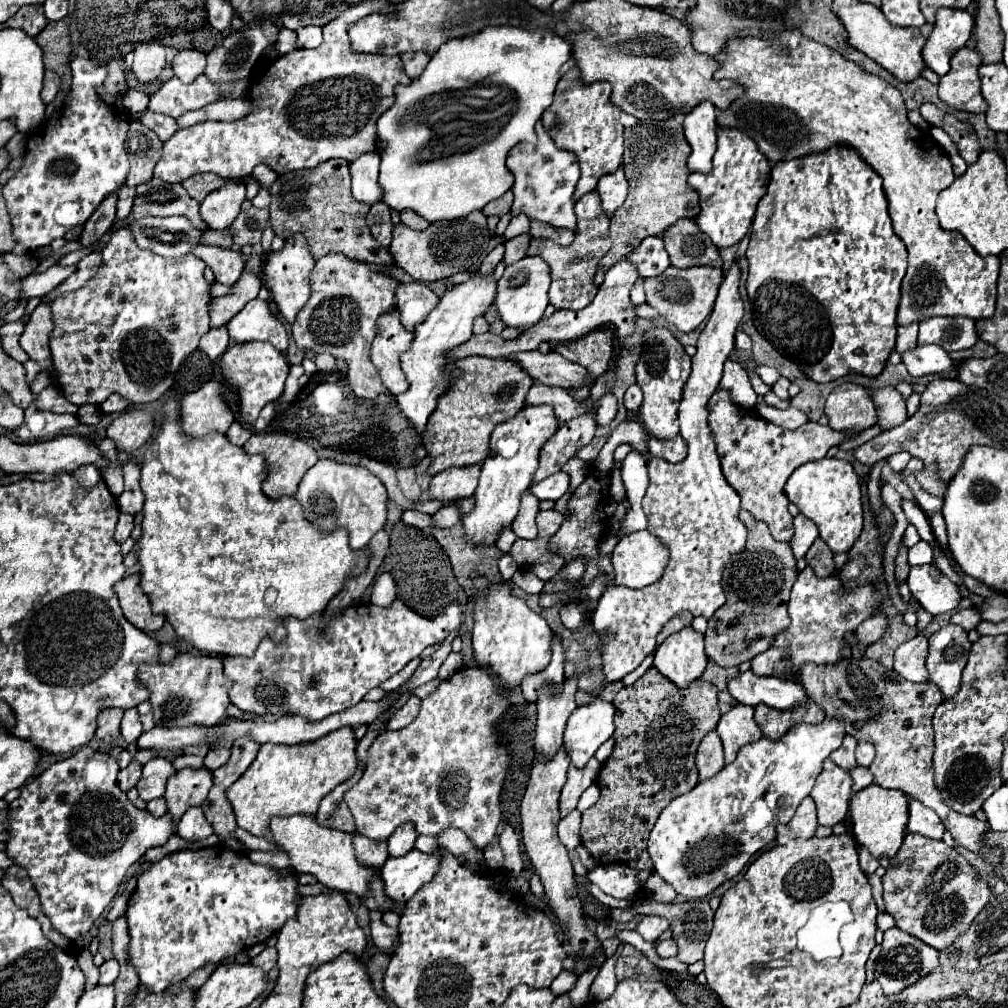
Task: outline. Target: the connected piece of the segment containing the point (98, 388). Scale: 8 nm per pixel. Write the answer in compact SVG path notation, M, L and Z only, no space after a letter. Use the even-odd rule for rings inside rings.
M126 226L126 228L120 228L116 232L112 232L110 240L106 242L106 246L102 248L102 266L98 268L98 272L78 290L72 290L72 292L66 292L62 296L58 296L54 302L52 302L52 314L54 314L54 332L50 334L50 350L52 350L52 364L54 364L54 382L56 386L62 390L62 394L66 396L68 402L76 404L76 406L82 406L82 404L94 404L94 406L100 406L112 392L118 392L122 394L130 404L144 404L144 402L154 402L158 400L174 382L174 374L176 370L180 368L180 364L184 362L184 358L188 354L192 354L196 348L198 348L198 340L210 330L208 326L208 308L210 308L210 284L204 280L204 262L190 254L182 260L174 260L174 258L164 258L164 256L158 256L154 252L148 252L148 250L142 250L138 248L134 236L132 236L132 230Z

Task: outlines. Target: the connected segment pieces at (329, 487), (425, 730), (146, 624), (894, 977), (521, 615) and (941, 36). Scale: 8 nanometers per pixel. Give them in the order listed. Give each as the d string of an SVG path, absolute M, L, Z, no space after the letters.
M318 460L302 478L294 496L304 506L304 516L322 530L346 528L350 534L350 546L360 550L368 540L386 526L388 518L388 494L384 484L364 466L342 464L336 460Z
M462 668L458 670L452 678L440 682L440 686L422 700L422 708L420 708L420 714L418 718L402 728L402 730L396 730L396 732L390 732L386 730L384 734L380 734L376 738L376 742L372 744L370 748L370 760L368 760L368 766L364 770L364 776L358 780L358 784L354 784L346 794L344 794L344 802L348 804L354 820L356 820L356 832L362 834L362 836L368 836L372 840L388 840L390 834L404 822L412 822L416 832L418 834L440 834L442 830L448 830L448 828L458 828L458 830L464 830L468 834L468 838L478 846L478 848L484 848L486 844L490 844L494 838L496 838L496 826L502 818L502 810L500 810L500 792L502 792L502 786L504 786L504 778L508 774L508 766L510 766L510 752L506 750L506 746L502 746L498 734L496 734L496 724L500 722L504 710L508 710L510 702L508 698L500 692L500 686L494 682L494 678L484 670L484 668Z
M130 574L114 584L114 592L118 594L122 612L130 624L140 628L142 632L156 632L164 626L166 618L160 614L152 614L150 600L140 588L140 574Z
M894 926L884 932L882 952L880 952L874 968L876 968L876 980L880 982L884 994L892 996L892 994L898 994L900 990L904 990L906 986L914 984L918 978L934 972L938 968L938 950L934 950L932 946L924 944L922 940L918 940Z
M474 574L474 590L472 646L476 660L488 662L490 670L506 686L518 686L524 676L544 670L550 664L554 638L546 620L532 612L522 598L516 598L506 582L490 582L484 576Z
M940 8L932 34L922 48L924 64L934 70L938 76L948 74L950 56L964 48L972 34L974 18L968 10L956 8Z

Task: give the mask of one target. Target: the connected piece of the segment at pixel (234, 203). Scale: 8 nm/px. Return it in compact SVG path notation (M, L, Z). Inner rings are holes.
M230 180L218 190L212 190L200 204L200 216L208 226L222 230L228 228L240 214L240 206L246 198L246 184L240 180Z

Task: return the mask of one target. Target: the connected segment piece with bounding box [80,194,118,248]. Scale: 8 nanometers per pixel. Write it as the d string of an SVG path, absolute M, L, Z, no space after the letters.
M116 194L108 196L84 224L84 232L80 234L80 244L84 248L96 244L112 228L116 220L116 198Z

